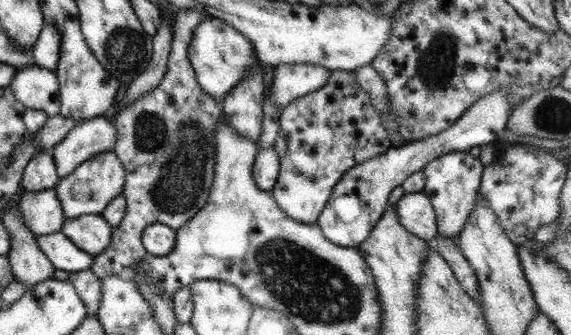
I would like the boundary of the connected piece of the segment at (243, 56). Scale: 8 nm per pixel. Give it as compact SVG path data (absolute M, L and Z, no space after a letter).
M214 19L202 20L193 29L187 47L187 59L198 87L217 105L220 105L230 89L244 79L254 66L260 66L250 42L225 21Z

